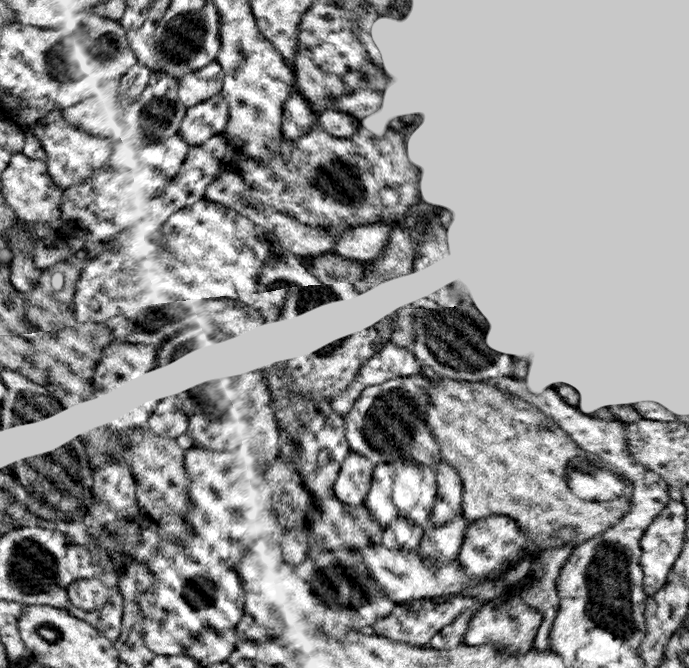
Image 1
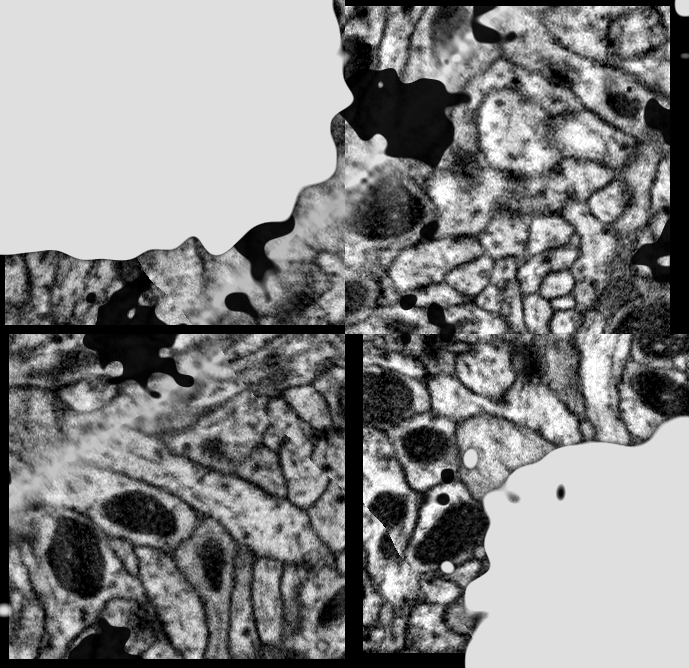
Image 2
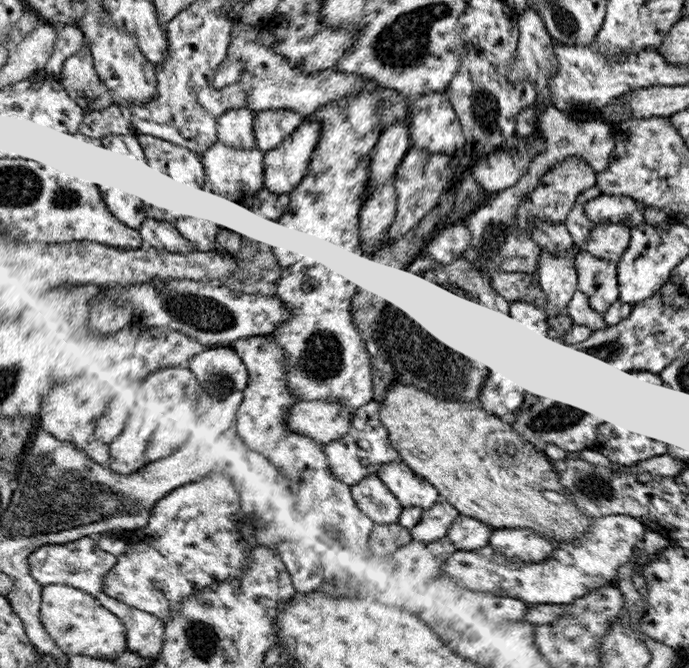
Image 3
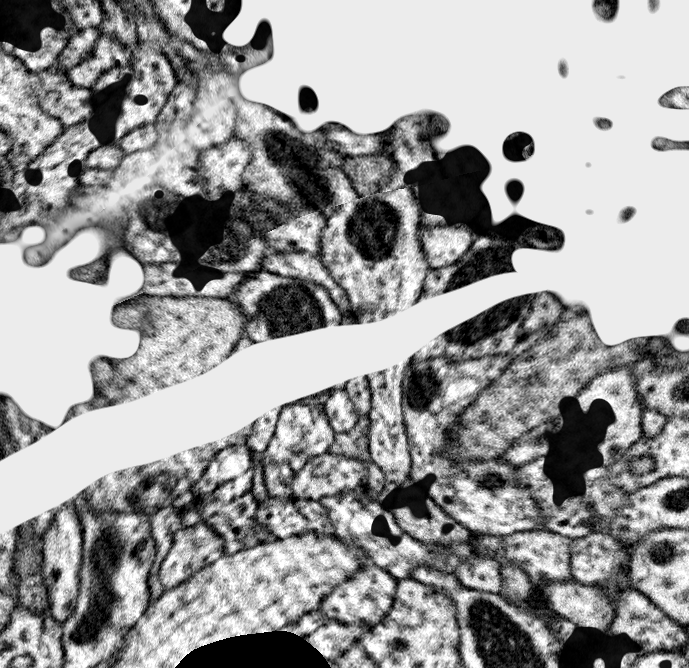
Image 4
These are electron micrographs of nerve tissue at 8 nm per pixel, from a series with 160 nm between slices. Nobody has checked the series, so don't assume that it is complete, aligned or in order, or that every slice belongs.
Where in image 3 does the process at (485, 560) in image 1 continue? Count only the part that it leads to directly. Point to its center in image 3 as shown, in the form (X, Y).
(523, 545)

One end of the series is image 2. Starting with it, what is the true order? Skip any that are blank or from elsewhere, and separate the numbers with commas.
2, 4, 1, 3

